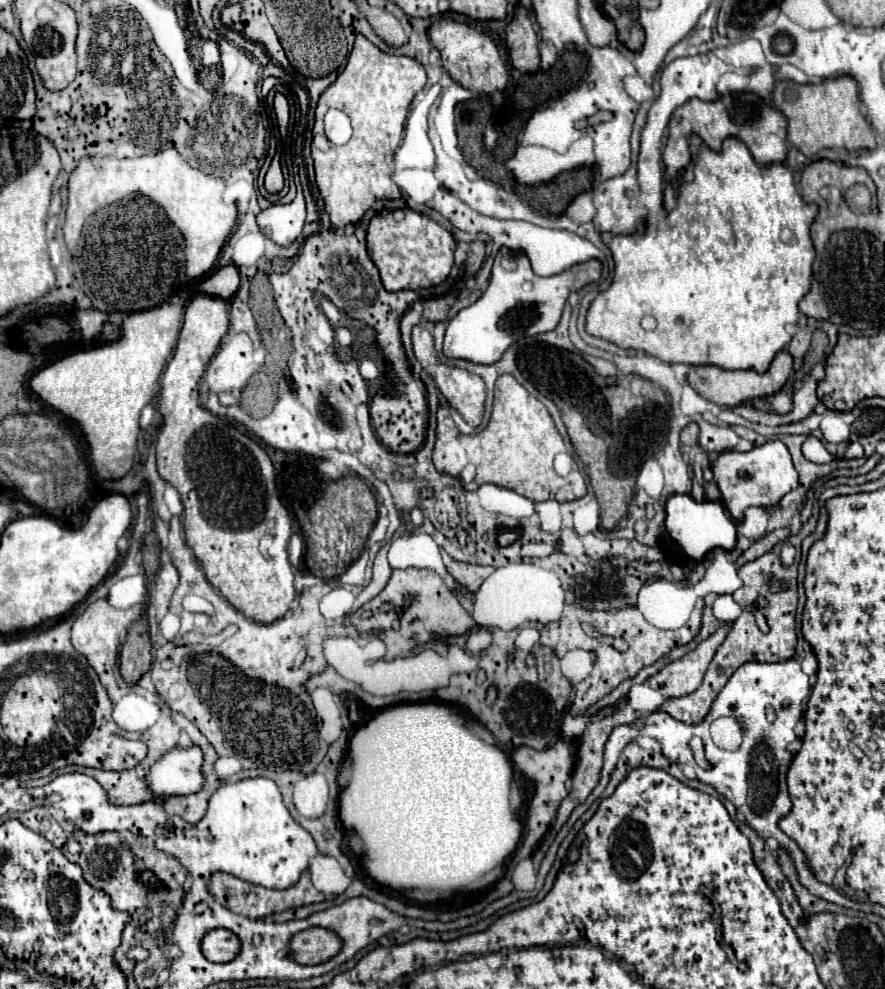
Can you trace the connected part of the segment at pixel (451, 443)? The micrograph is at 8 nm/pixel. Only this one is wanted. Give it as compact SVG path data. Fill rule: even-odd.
M504 374L496 380L494 390L494 410L490 416L488 426L478 434L460 434L448 406L442 406L438 410L438 430L436 430L436 448L432 454L434 466L438 472L452 474L460 478L460 472L466 464L476 466L476 478L466 488L478 488L480 484L496 484L510 488L522 496L526 496L532 502L542 502L548 498L556 498L558 502L576 500L586 494L586 488L582 484L582 476L568 476L560 478L554 472L554 458L560 452L566 452L566 446L562 442L562 436L558 434L546 406L530 396L522 384L516 382L514 376Z

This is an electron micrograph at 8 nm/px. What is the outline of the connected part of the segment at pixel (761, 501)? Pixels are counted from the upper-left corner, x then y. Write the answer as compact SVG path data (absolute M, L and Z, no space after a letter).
M780 440L766 442L752 448L750 452L722 452L712 464L714 480L722 492L722 502L734 520L742 520L748 506L774 506L784 494L798 486L798 474L794 470L788 448Z

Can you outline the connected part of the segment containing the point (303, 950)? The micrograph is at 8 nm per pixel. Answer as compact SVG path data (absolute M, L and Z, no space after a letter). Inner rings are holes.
M308 928L292 936L290 954L298 964L322 964L338 954L342 942L340 938L326 928Z

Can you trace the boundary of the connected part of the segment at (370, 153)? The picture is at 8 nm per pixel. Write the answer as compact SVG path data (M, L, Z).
M356 36L344 72L322 92L316 108L316 134L322 134L322 120L330 108L344 110L354 126L354 134L344 146L330 146L326 152L312 146L316 184L330 214L332 228L356 224L376 200L400 198L400 190L392 180L392 158L404 134L410 102L424 84L426 70L420 62L408 56L386 54L366 36Z

